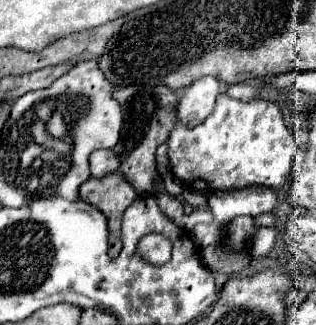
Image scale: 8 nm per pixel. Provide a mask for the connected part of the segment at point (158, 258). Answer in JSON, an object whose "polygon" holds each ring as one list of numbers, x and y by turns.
{"polygon":[[159,233,145,235,137,245,139,257,151,265,165,265,171,259,171,241]]}

